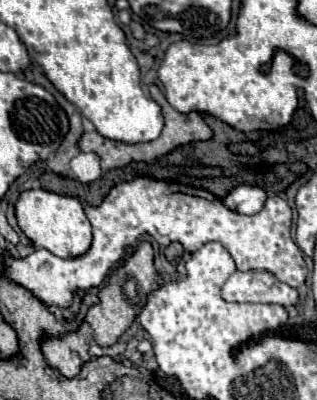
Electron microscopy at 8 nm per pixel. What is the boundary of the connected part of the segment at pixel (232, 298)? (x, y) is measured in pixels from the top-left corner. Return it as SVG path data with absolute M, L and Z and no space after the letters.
M251 270L233 272L221 290L223 298L229 302L257 302L257 304L279 304L295 306L299 302L299 292L291 286L279 282L273 274Z

